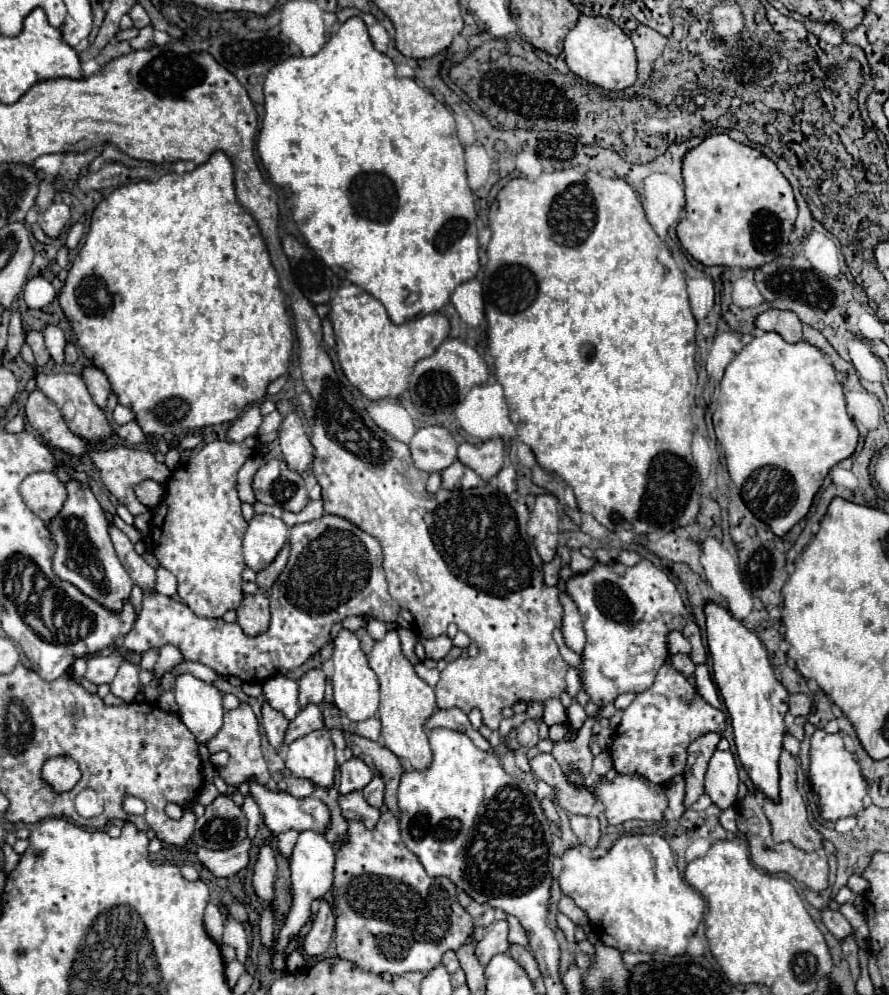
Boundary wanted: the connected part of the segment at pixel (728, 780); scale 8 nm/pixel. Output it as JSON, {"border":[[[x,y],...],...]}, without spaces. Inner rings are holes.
{"border":[[[716,750],[706,768],[706,794],[720,810],[726,810],[734,806],[736,792],[738,792],[736,760],[730,750],[728,752]]]}

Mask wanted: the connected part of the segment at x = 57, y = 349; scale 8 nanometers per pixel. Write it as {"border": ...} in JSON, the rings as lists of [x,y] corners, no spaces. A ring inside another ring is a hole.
{"border":[[[48,326],[44,330],[44,340],[52,354],[52,360],[56,360],[58,364],[64,364],[64,346],[66,346],[64,332],[58,326]]]}

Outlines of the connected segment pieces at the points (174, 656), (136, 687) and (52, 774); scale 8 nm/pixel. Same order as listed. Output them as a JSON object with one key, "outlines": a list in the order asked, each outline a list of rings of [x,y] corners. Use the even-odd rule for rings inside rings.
{"outlines":[[[[172,644],[162,646],[162,648],[160,648],[160,658],[158,658],[156,668],[154,668],[154,670],[156,670],[156,672],[154,672],[156,680],[160,680],[166,670],[178,666],[182,660],[184,660],[184,658],[182,658],[182,654],[180,654],[180,650],[178,650],[176,646],[172,646]]],[[[124,660],[118,668],[116,678],[110,684],[110,690],[114,696],[122,698],[124,702],[134,702],[134,698],[140,692],[140,680],[138,680],[138,666]]],[[[56,756],[54,760],[48,760],[44,764],[42,778],[56,792],[68,792],[80,780],[80,768],[78,768],[78,764],[74,764],[74,760],[66,758],[66,756]]]]}

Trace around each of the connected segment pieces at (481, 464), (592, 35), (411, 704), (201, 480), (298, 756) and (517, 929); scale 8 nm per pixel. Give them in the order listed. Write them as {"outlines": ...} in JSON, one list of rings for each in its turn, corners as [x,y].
{"outlines":[[[[502,438],[478,442],[478,444],[460,444],[458,446],[458,460],[472,468],[482,480],[494,478],[504,462],[504,442]]],[[[580,16],[576,26],[564,38],[564,62],[582,80],[608,90],[624,90],[636,80],[636,54],[630,36],[626,36],[610,18]]],[[[388,632],[388,636],[374,644],[368,654],[368,664],[376,672],[380,680],[380,710],[378,718],[382,722],[382,738],[384,746],[392,750],[398,758],[406,758],[416,770],[426,768],[430,764],[430,744],[424,732],[424,722],[436,710],[436,694],[414,670],[410,660],[402,654],[400,638],[396,632]]],[[[258,438],[244,442],[214,440],[204,444],[192,458],[172,472],[164,500],[156,506],[150,538],[156,546],[154,554],[166,570],[178,578],[178,596],[198,616],[222,618],[226,610],[236,610],[244,598],[242,572],[242,540],[248,522],[242,516],[236,492],[236,474],[242,464],[254,456]]],[[[312,732],[288,746],[286,768],[298,776],[310,780],[318,788],[332,788],[336,776],[336,754],[330,734]]],[[[506,916],[506,920],[508,920],[508,924],[510,924],[510,944],[520,944],[520,946],[524,946],[526,950],[530,950],[530,946],[528,946],[528,936],[526,936],[524,928],[520,926],[520,922],[518,922],[514,916]]]]}

